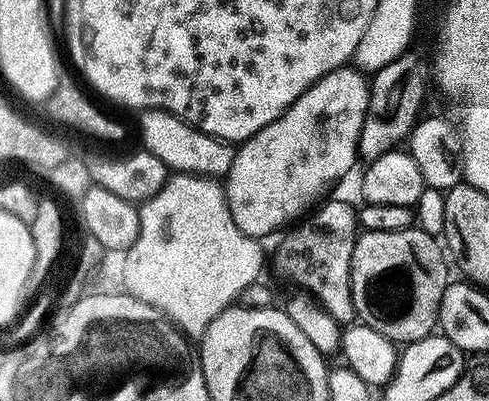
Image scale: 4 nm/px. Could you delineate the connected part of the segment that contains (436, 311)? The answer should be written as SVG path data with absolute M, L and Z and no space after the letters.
M420 229L361 233L352 253L352 299L359 321L401 347L437 333L442 296L450 285L445 247Z

